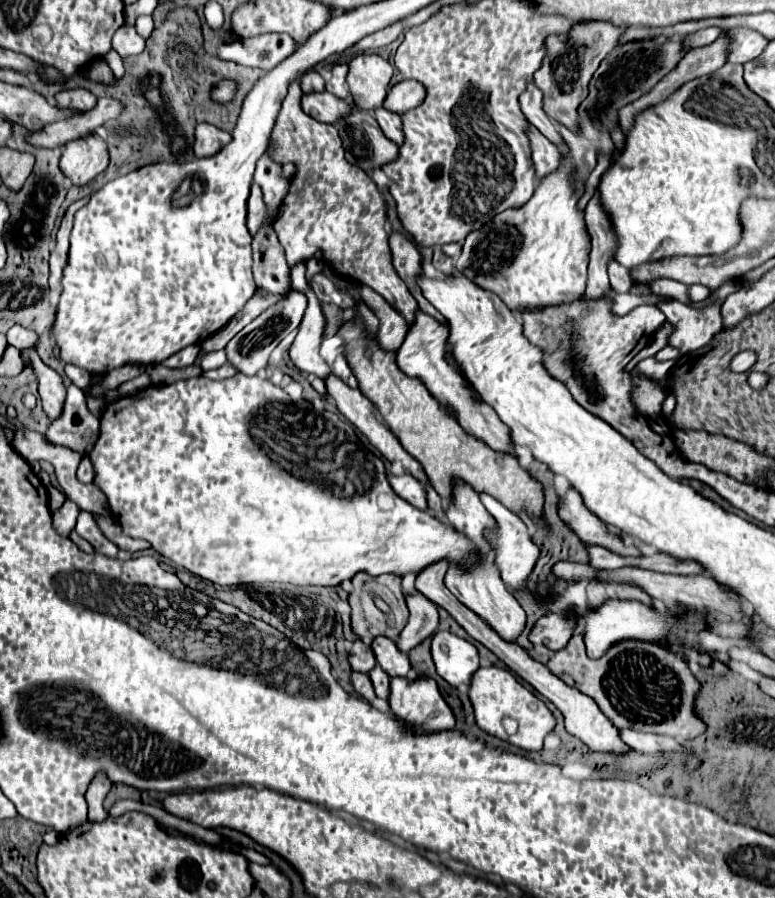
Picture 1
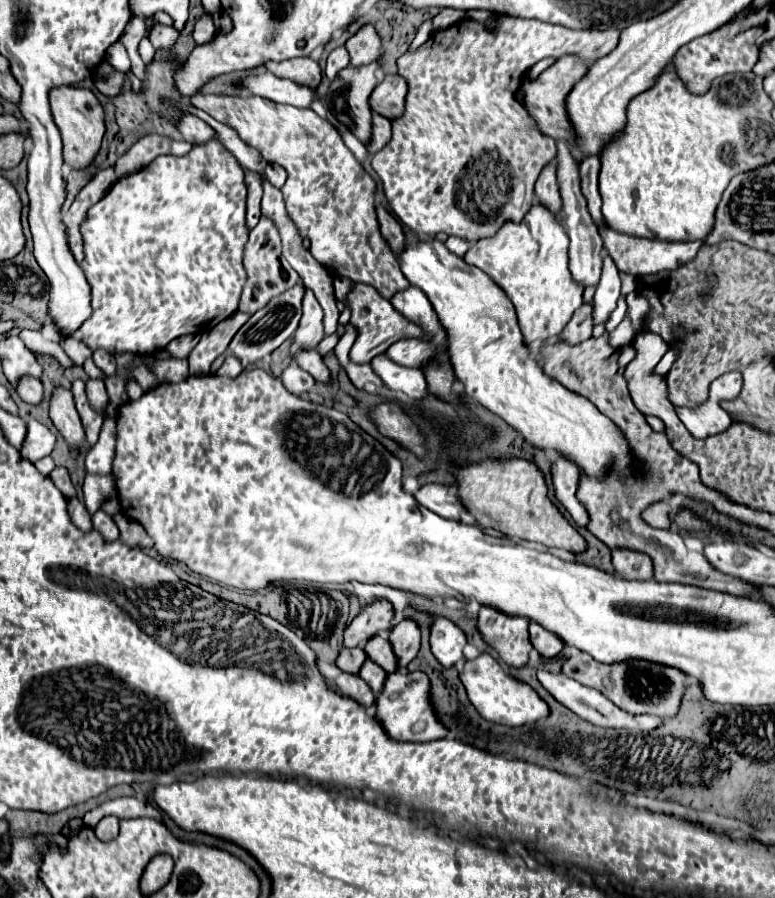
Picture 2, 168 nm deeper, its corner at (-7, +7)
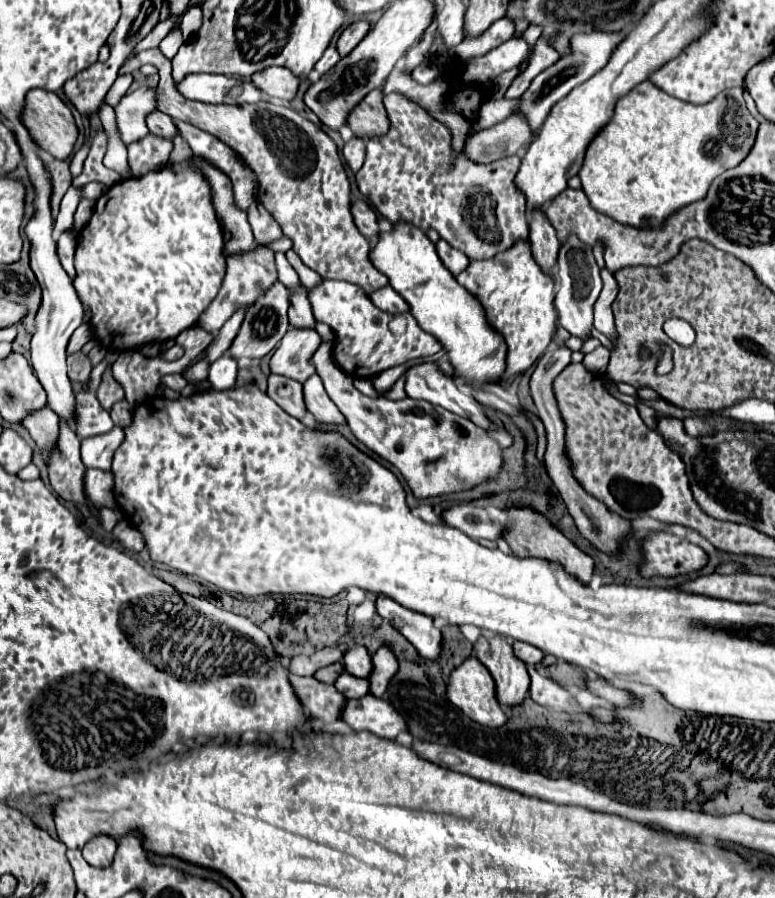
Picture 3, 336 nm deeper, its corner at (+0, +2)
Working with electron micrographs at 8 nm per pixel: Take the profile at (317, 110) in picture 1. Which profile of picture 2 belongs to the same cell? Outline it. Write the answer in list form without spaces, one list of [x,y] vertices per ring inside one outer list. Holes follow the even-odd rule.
[[[265,72],[261,76],[247,76],[243,84],[255,96],[261,96],[279,104],[291,104],[297,108],[311,108],[311,104],[319,98],[317,90],[303,88],[301,84],[287,78],[277,78],[271,72]]]

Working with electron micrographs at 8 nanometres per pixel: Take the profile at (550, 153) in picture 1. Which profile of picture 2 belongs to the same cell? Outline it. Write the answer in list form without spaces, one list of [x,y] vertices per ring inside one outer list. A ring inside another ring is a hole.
[[[549,162],[543,168],[543,172],[537,178],[535,192],[537,192],[537,198],[543,204],[549,204],[549,208],[553,208],[553,212],[559,212],[559,216],[561,216],[561,196],[559,196],[557,166],[555,166],[555,162]]]

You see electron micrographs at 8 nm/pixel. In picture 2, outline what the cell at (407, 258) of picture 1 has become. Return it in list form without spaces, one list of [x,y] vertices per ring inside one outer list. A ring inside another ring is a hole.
[[[377,206],[377,218],[381,224],[381,234],[387,238],[391,250],[399,256],[405,250],[405,232],[395,216],[391,216],[383,206]]]

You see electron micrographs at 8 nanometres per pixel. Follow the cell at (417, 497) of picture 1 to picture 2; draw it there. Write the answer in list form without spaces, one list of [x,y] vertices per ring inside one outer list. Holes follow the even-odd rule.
[[[423,484],[413,496],[415,496],[415,500],[419,500],[421,506],[429,508],[431,512],[435,512],[443,518],[457,518],[459,520],[459,512],[465,510],[459,504],[459,498],[457,498],[453,486]]]

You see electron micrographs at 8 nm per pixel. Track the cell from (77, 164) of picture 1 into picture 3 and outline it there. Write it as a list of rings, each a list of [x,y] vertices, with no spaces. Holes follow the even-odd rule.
[[[30,89],[26,93],[26,99],[24,99],[20,121],[24,123],[30,137],[36,141],[36,145],[42,147],[44,151],[48,151],[54,159],[64,161],[72,155],[72,147],[76,143],[78,129],[74,125],[70,105],[66,105],[56,93],[50,93],[50,91],[44,91],[44,89]]]

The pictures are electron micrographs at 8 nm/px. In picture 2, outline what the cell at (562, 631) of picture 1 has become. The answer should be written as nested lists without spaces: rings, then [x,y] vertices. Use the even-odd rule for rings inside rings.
[[[531,622],[529,634],[531,634],[531,644],[533,644],[533,646],[539,650],[539,654],[545,656],[545,658],[555,658],[555,656],[561,652],[561,648],[565,646],[559,636],[555,636],[553,632],[541,628],[541,624],[537,624],[537,622]]]

